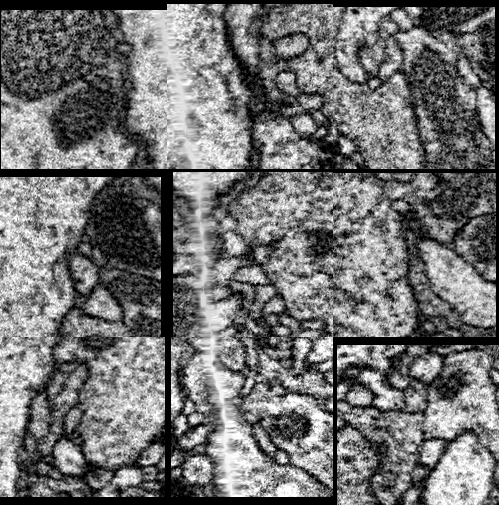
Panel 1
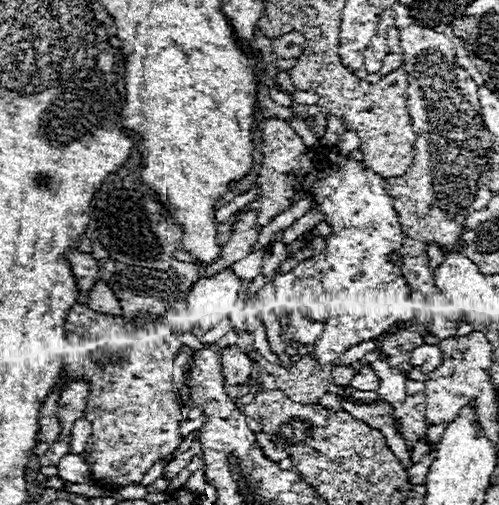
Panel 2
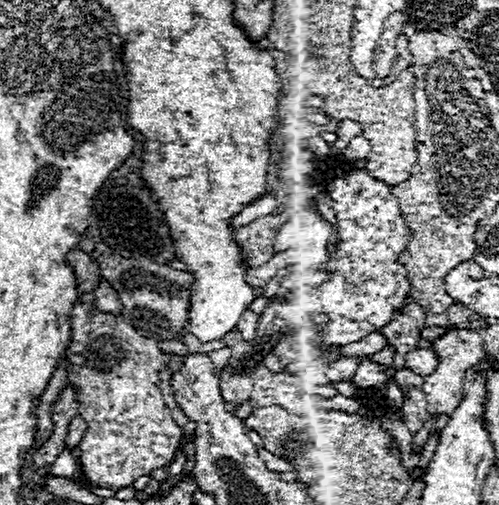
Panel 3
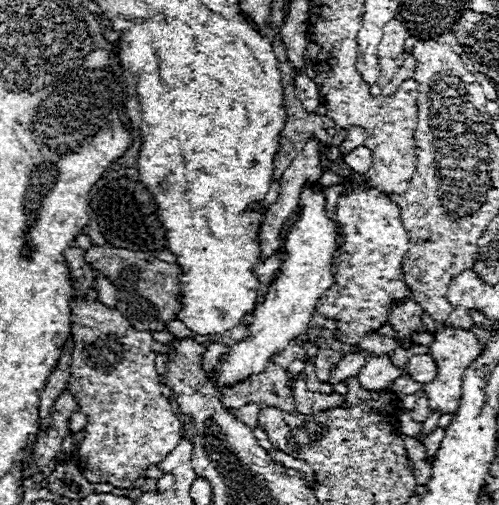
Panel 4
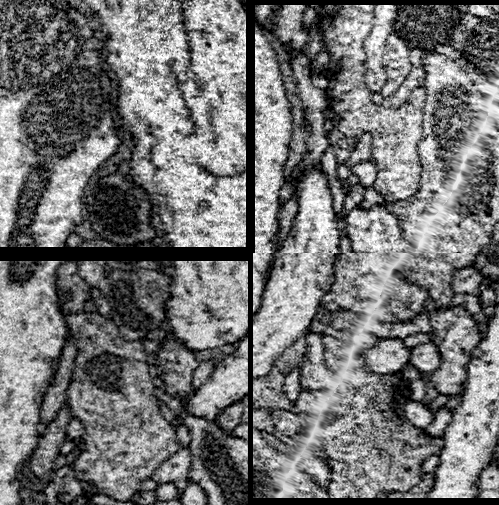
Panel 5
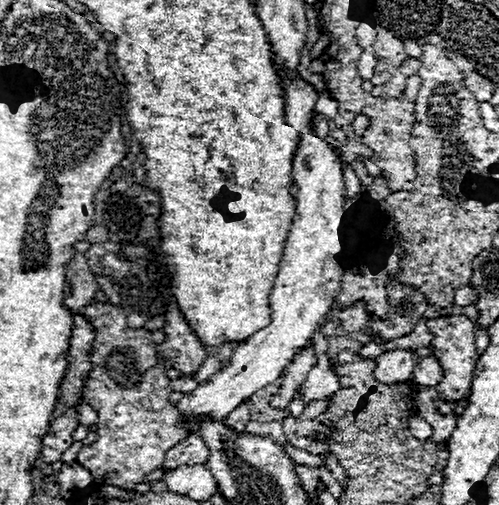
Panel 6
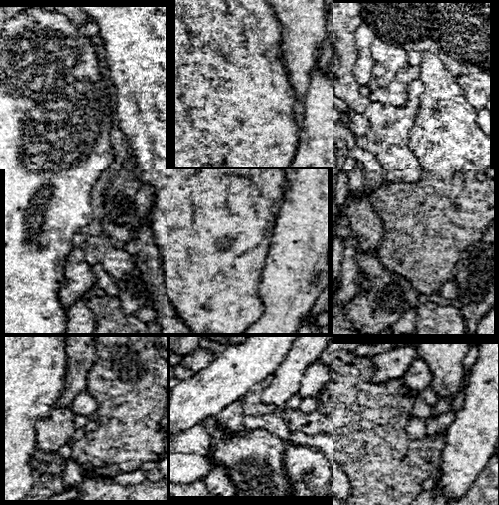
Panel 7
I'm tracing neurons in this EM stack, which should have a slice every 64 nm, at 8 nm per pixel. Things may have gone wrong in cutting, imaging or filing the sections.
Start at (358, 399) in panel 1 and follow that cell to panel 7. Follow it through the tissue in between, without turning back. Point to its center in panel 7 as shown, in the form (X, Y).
(390, 366)

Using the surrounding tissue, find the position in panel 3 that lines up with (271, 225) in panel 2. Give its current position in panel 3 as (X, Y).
(279, 237)

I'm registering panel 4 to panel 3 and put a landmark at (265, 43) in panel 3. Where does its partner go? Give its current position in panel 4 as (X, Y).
(264, 38)

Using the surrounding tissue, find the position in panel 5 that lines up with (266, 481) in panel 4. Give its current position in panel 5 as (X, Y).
(268, 479)

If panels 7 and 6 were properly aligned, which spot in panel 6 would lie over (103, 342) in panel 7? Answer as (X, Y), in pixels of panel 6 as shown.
(105, 351)

